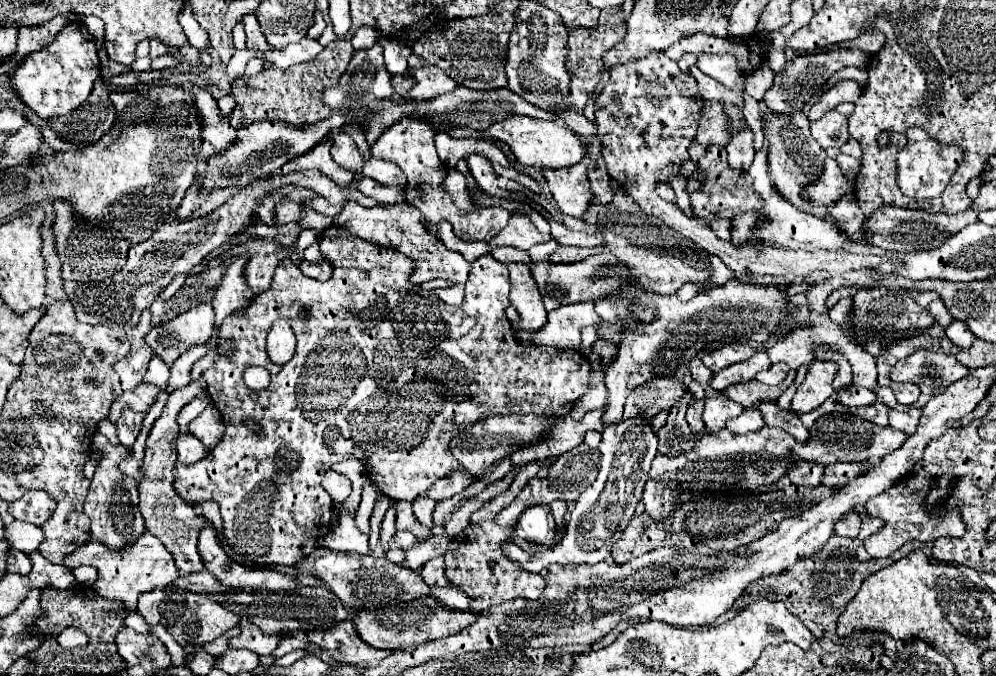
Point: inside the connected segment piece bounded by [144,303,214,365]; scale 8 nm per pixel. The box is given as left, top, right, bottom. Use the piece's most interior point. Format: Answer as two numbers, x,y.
194,327

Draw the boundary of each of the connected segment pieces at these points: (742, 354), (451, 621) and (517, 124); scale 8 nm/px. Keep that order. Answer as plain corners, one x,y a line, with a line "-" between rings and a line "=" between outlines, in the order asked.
732,343
732,345
724,345
714,353
708,353
702,361
704,365
712,371
718,373
722,369
726,369
728,365
740,363
740,361
748,361
756,351
750,345
740,345
740,343
=
430,595
420,601
408,601
394,609
378,609
378,611
352,609
350,613
352,613
352,623
358,631
358,637
366,645
374,649
390,649
390,651
412,651
418,645
424,645
428,641
456,635
464,627
468,627
476,617
480,617
478,613
460,613
460,611
450,611
446,607
440,607
=
512,115
500,123
494,123
486,131
486,135
506,143
512,149
516,161
524,167
532,165
536,169
542,169
542,167
560,169
564,165
576,165
586,153
582,139
576,133
572,133
568,127
562,127
556,121
542,121
542,119
532,119
524,115

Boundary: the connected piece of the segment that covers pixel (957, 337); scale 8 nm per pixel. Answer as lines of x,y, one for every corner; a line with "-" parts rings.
952,321
948,327
946,327
946,337
958,345
958,347
968,347
974,339
972,339
972,333
968,333
968,327
962,325
962,321

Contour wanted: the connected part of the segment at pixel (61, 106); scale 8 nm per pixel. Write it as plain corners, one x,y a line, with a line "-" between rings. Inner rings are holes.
78,25
64,27
60,37
48,49
32,53
28,61
24,61
16,73
12,75
12,85
22,97
22,101
36,111
42,119
58,119
76,107
80,107
88,95
92,93
92,85
100,75
100,59
96,53
96,45
88,31

